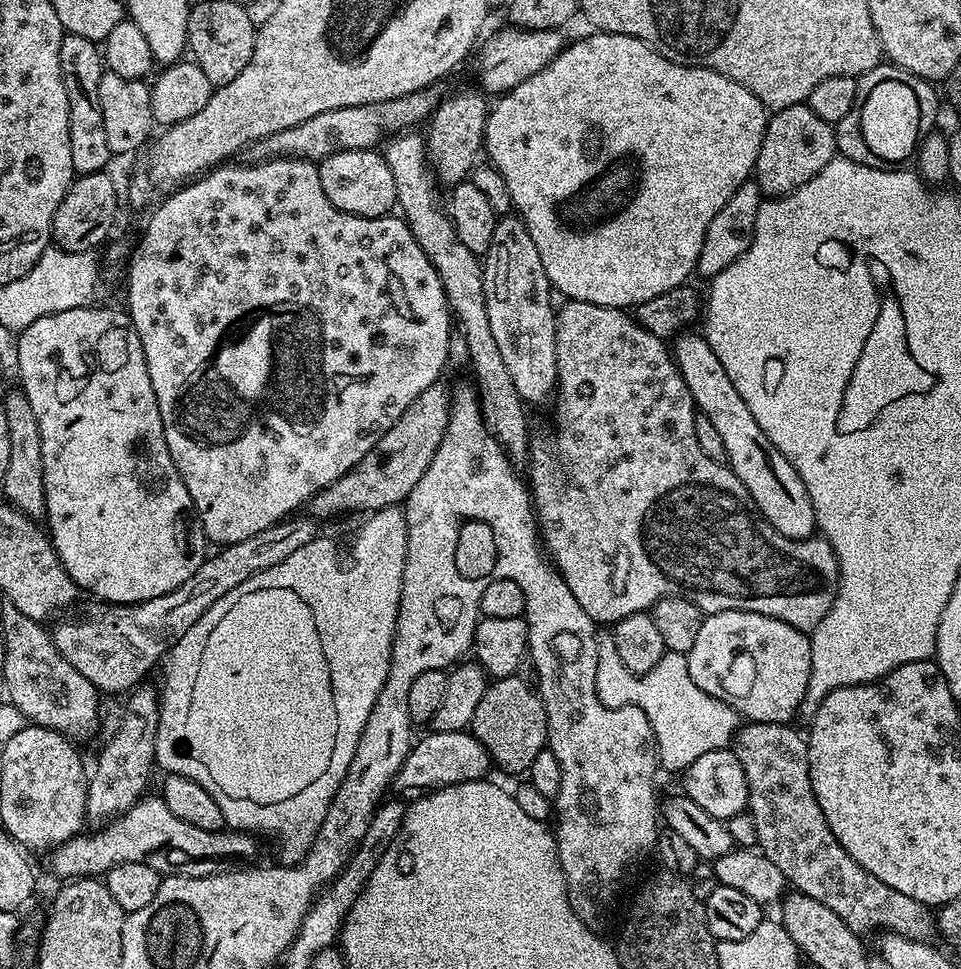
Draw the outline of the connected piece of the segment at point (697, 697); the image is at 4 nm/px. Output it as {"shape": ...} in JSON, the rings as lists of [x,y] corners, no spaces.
{"shape":[[[601,651],[598,658],[596,693],[607,708],[628,710],[633,704],[636,707],[633,709],[639,710],[648,719],[656,735],[656,755],[659,767],[669,768],[676,774],[683,773],[684,769],[690,767],[694,758],[702,758],[702,754],[710,754],[710,750],[729,747],[742,727],[742,717],[739,712],[735,712],[726,702],[706,694],[706,690],[694,686],[694,678],[690,678],[688,673],[688,658],[683,652],[665,651],[662,662],[658,662],[654,670],[650,670],[644,676],[636,676],[630,670],[626,670],[626,666],[622,666],[622,658],[618,658],[616,652]]]}

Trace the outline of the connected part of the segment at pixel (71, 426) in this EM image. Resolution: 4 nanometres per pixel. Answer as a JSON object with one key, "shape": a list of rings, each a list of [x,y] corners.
{"shape":[[[75,308],[62,310],[58,314],[50,314],[46,318],[38,318],[38,322],[26,326],[26,330],[18,336],[18,376],[24,379],[22,390],[26,398],[30,398],[30,406],[34,414],[40,417],[40,433],[42,434],[42,470],[46,486],[46,532],[52,541],[52,549],[60,559],[60,565],[66,574],[76,583],[77,589],[97,596],[97,601],[108,606],[118,604],[140,604],[143,600],[158,598],[162,594],[170,594],[178,590],[196,573],[198,566],[206,559],[204,544],[206,537],[200,515],[196,513],[194,502],[190,498],[190,490],[186,490],[186,482],[182,482],[179,470],[174,466],[174,458],[170,458],[170,450],[166,446],[166,434],[162,426],[162,414],[158,410],[158,398],[154,394],[154,386],[150,386],[150,370],[146,370],[146,358],[142,350],[140,335],[132,326],[127,311],[116,308]]]}

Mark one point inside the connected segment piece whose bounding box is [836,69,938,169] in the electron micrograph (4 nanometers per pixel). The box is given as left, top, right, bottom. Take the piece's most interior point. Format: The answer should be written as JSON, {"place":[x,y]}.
{"place":[894,128]}

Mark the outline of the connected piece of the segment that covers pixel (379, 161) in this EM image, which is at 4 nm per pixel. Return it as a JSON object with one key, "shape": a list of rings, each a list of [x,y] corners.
{"shape":[[[367,148],[330,154],[325,160],[319,161],[318,178],[322,178],[326,198],[330,198],[330,202],[334,202],[334,206],[346,214],[378,218],[389,215],[397,207],[394,174],[390,174],[390,166],[379,151]]]}

